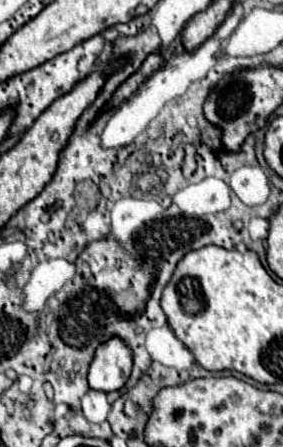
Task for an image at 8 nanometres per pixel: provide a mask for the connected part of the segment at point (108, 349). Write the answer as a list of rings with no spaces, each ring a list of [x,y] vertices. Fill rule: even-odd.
[[[112,337],[96,349],[94,361],[88,371],[88,387],[94,391],[110,393],[126,385],[132,371],[132,351],[122,339]]]

